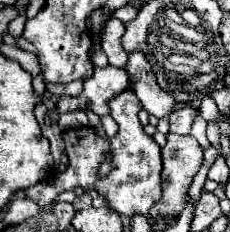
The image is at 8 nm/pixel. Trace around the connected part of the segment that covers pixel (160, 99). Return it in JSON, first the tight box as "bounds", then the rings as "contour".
{"bounds":[127,51,177,119],"contour":[[[139,51],[129,53],[127,61],[127,73],[133,81],[133,91],[139,97],[141,105],[149,115],[155,115],[157,119],[169,117],[175,111],[177,101],[173,101],[171,95],[167,95],[155,81],[155,75],[151,71],[151,65],[147,63],[145,55]]]}

